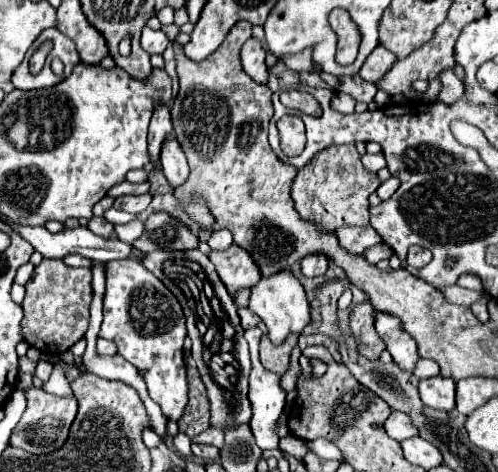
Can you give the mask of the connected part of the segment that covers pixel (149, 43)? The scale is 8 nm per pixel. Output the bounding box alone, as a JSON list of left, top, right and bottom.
[140,29,168,53]

